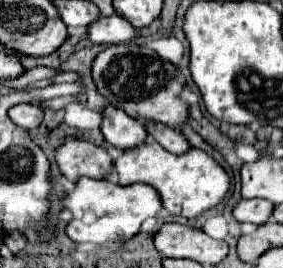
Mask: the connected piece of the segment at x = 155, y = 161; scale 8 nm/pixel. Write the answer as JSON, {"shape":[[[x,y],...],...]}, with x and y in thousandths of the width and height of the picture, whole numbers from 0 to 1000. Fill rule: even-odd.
{"shape":[[[519,504],[519,526],[505,541],[442,556],[399,601],[399,660],[413,668],[420,690],[463,690],[463,683],[534,690],[541,705],[555,705],[576,772],[597,795],[647,810],[696,810],[717,787],[760,772],[809,705],[802,646],[724,563],[675,549],[640,578],[611,578],[583,563],[555,526],[541,526],[534,504]]]}

